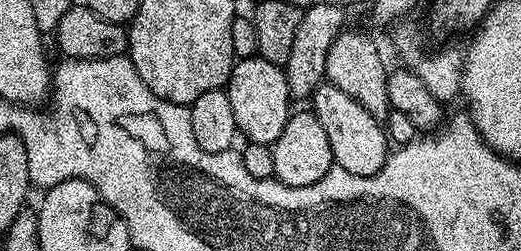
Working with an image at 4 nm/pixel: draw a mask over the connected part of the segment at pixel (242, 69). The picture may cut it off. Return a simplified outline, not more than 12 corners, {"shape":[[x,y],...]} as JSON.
{"shape":[[236,59],[226,90],[236,130],[271,145],[294,100],[283,67]]}

